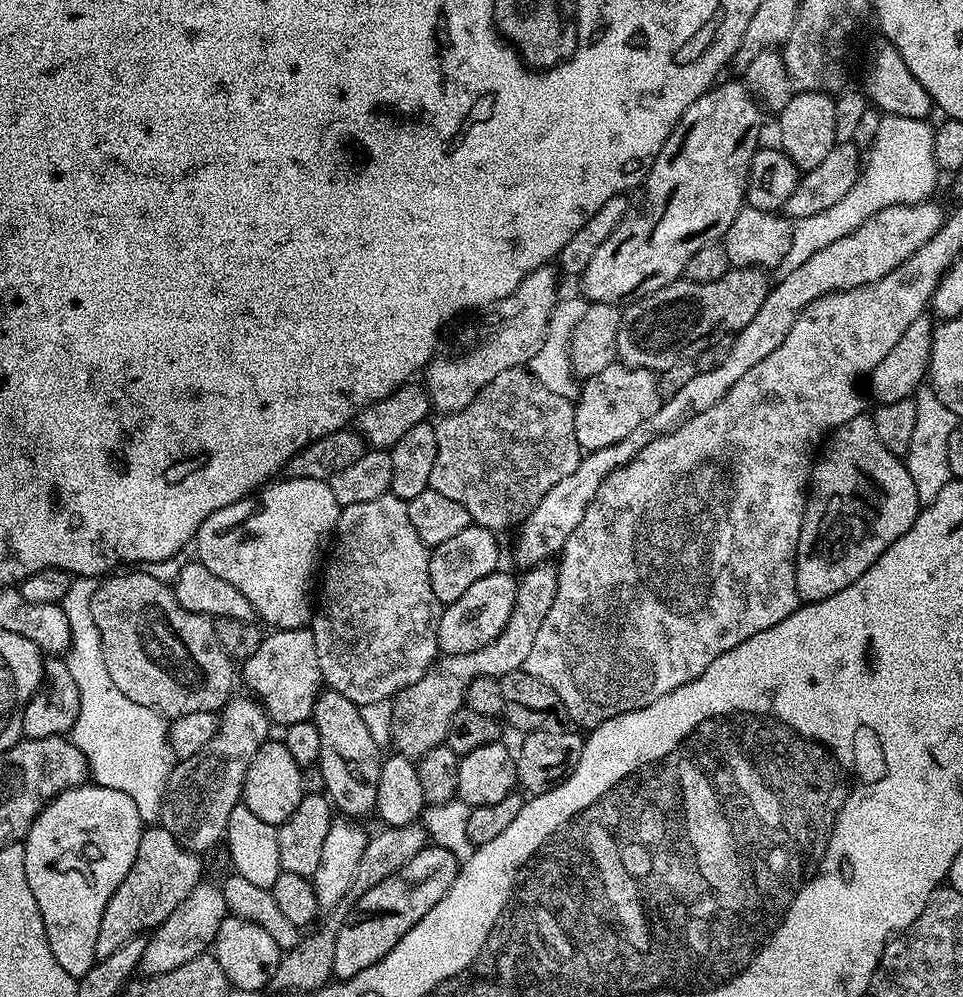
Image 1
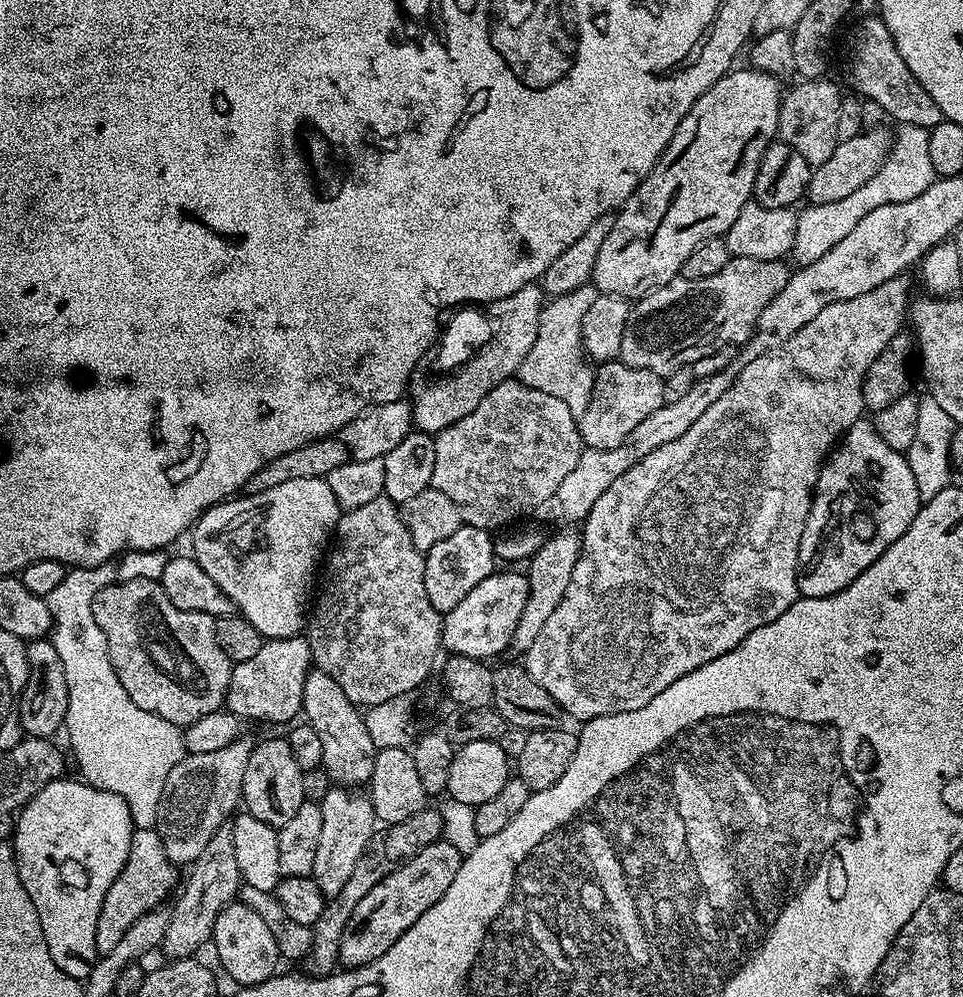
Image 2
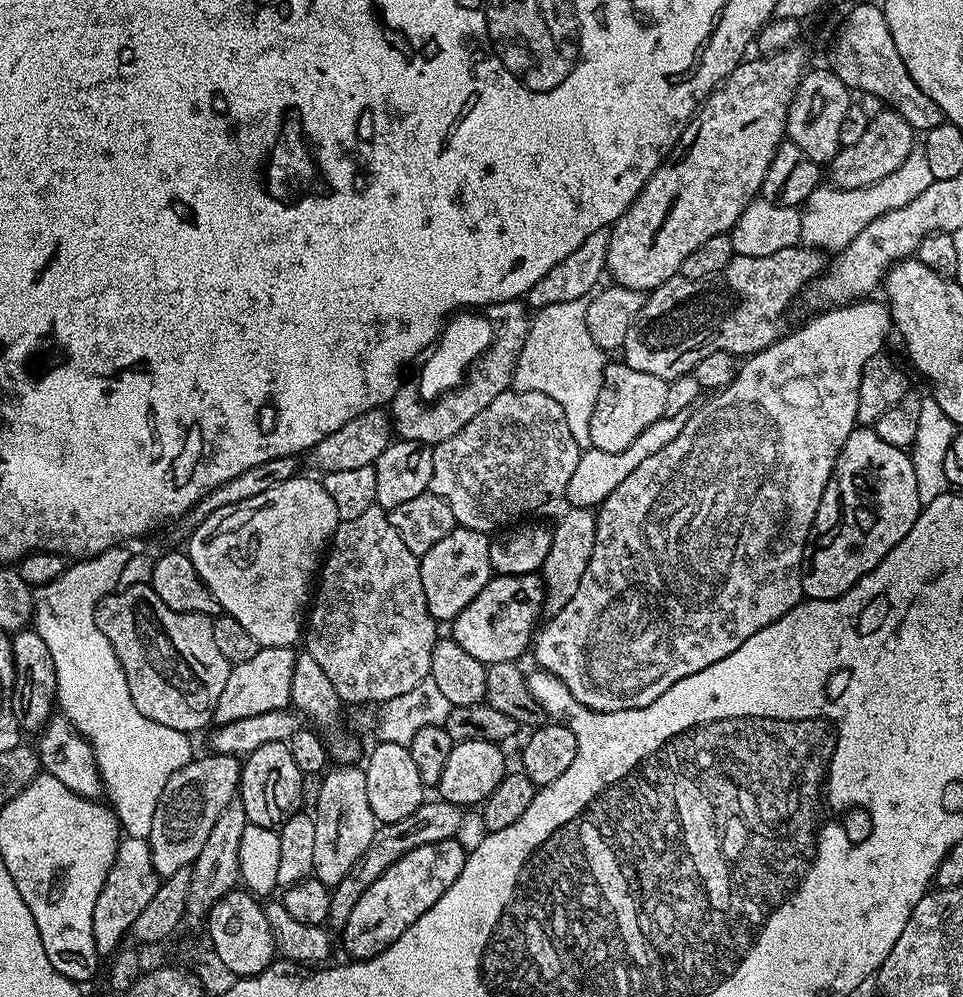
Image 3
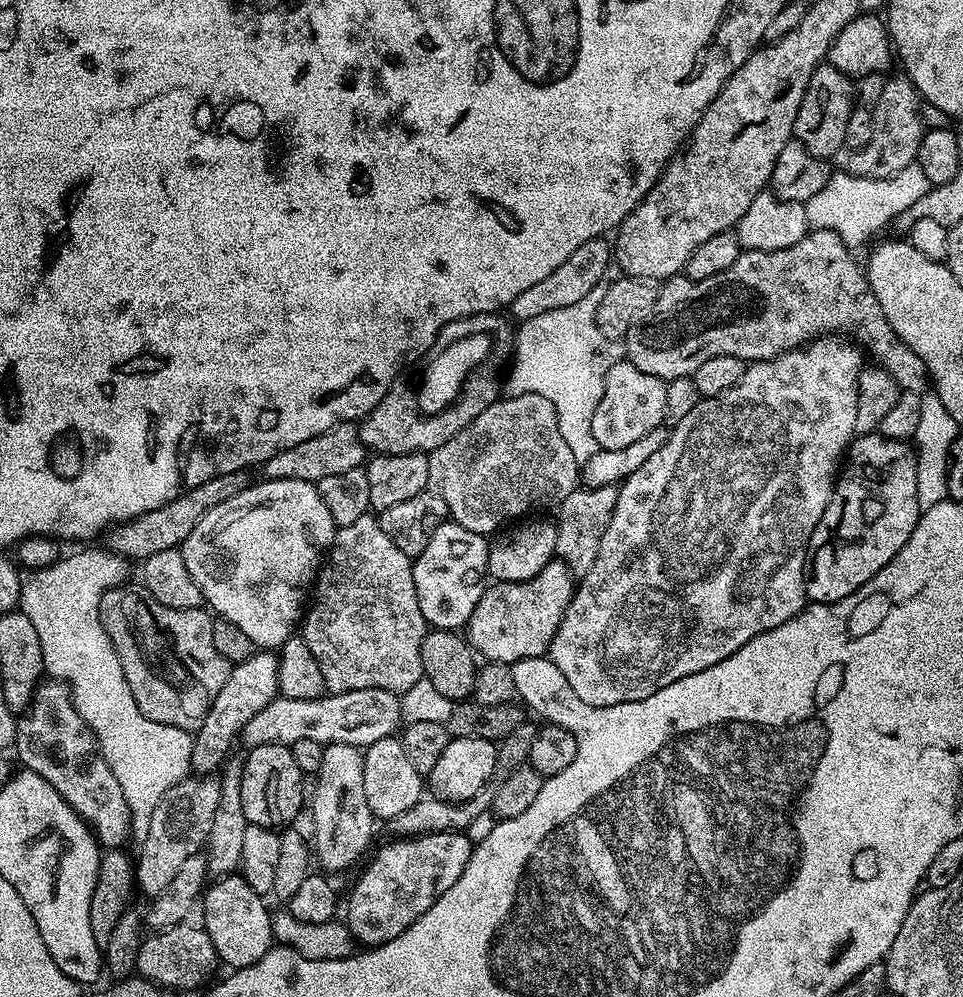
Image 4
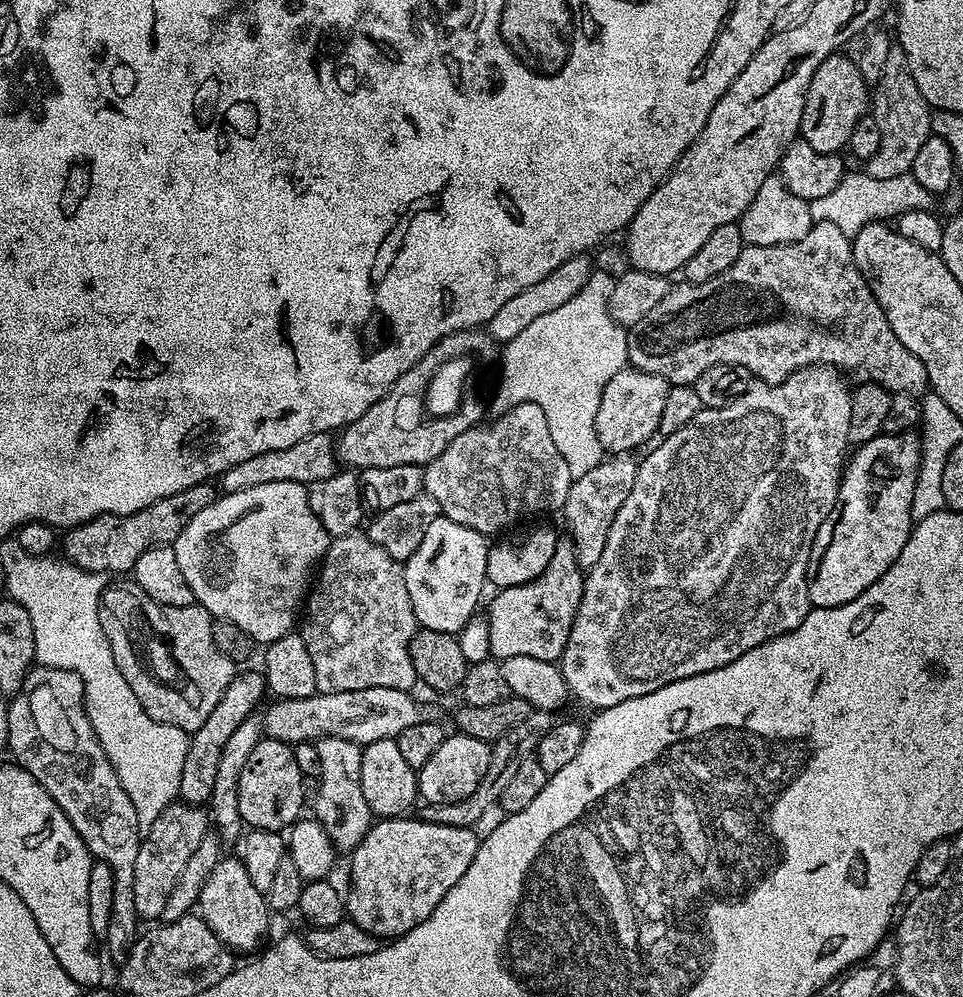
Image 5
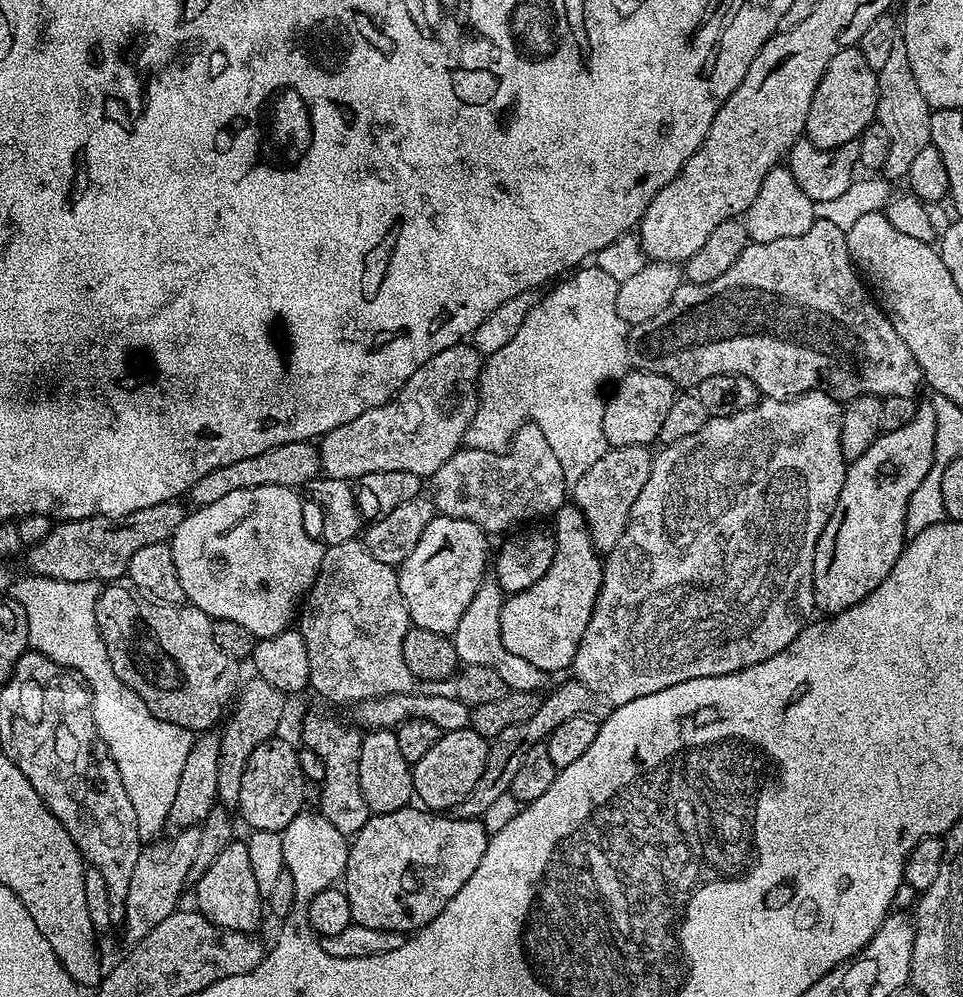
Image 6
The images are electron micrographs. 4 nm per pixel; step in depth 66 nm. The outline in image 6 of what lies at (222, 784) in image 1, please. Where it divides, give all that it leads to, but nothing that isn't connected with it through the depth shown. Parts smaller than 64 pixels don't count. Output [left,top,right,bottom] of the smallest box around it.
[122,827,199,942]

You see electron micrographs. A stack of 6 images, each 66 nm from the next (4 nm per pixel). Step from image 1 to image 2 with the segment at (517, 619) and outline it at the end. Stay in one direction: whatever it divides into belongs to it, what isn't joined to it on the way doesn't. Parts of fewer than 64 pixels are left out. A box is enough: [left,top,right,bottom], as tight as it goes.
[512,532,580,653]

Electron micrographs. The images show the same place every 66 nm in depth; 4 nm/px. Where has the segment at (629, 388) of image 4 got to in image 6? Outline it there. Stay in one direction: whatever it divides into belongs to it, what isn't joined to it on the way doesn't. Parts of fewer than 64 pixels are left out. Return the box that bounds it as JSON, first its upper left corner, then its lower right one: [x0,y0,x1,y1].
[602,370,677,448]

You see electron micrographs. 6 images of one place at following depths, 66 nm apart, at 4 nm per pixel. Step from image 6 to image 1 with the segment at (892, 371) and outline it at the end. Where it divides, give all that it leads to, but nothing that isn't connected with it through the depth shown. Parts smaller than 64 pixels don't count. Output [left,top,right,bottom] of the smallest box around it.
[616,266,769,374]

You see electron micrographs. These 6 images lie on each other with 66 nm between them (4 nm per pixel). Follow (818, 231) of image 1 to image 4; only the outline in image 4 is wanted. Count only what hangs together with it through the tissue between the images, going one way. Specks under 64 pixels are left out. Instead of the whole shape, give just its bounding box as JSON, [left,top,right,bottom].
[805,163,930,250]

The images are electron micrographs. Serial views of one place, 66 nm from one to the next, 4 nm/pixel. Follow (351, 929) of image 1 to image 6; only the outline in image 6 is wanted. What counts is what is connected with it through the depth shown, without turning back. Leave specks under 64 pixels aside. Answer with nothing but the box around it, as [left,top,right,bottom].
[342,806,489,932]

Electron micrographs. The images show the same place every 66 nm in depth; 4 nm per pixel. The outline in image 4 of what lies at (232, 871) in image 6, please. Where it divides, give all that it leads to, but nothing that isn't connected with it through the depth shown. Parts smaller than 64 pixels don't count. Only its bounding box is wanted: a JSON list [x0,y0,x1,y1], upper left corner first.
[202,874,274,969]

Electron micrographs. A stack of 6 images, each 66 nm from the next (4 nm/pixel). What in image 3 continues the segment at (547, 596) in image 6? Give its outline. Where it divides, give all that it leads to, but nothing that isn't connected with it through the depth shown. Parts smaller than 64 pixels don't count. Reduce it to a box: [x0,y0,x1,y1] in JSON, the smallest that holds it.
[451,575,544,666]

